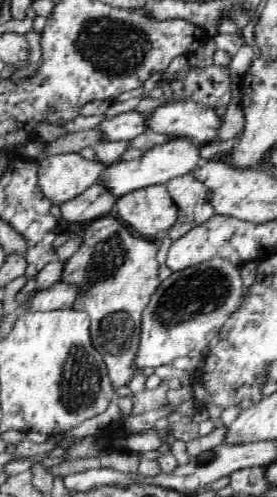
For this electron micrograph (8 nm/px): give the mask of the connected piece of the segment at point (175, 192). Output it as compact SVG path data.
M194 174L173 178L165 185L170 197L179 207L176 224L166 233L172 241L182 238L197 226L208 222L211 216L215 216L215 209L206 200L207 187Z

